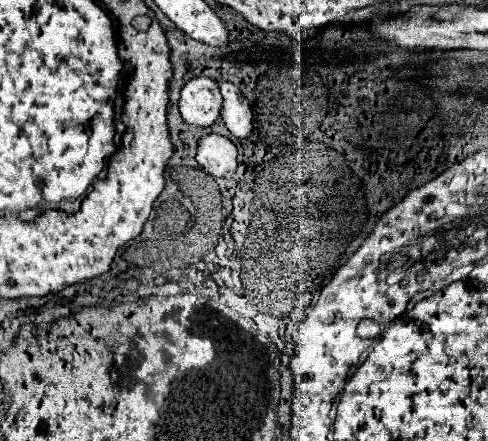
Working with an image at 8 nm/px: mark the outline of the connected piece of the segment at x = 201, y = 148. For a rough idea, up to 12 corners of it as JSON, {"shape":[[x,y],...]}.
{"shape":[[208,134],[196,160],[210,176],[228,178],[238,150],[228,138]]}

